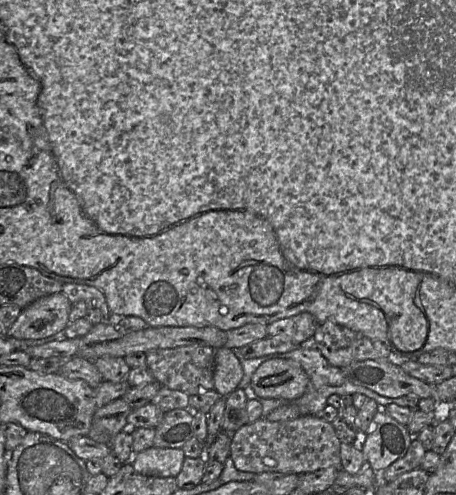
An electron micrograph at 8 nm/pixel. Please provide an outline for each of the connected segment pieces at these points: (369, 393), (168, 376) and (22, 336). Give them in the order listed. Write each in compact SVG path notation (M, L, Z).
M311 343L298 346L296 349L285 353L275 353L258 358L251 359L239 359L243 369L243 376L238 384L238 388L243 389L250 384L251 377L258 366L264 361L280 358L280 359L291 359L297 361L304 369L309 378L309 383L305 393L298 399L292 400L289 403L294 404L296 407L301 409L302 415L318 415L327 405L327 399L332 394L339 396L353 395L355 393L363 394L367 398L376 401L379 404L380 409L384 409L385 406L390 404L396 404L401 407L407 407L406 400L404 398L388 398L381 396L372 390L363 386L355 385L351 383L344 375L341 368L331 366L327 359L321 354L321 352Z
M198 344L150 350L145 353L147 369L160 386L193 396L202 391L214 390L215 352L216 349L210 346Z
M62 292L41 297L21 309L16 321L5 329L4 335L19 340L36 340L63 333L68 325L68 315L72 304Z

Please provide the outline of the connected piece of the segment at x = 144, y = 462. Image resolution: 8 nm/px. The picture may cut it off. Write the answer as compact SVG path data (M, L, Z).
M152 446L134 454L129 462L139 474L176 478L181 471L184 459L185 456L181 448Z

